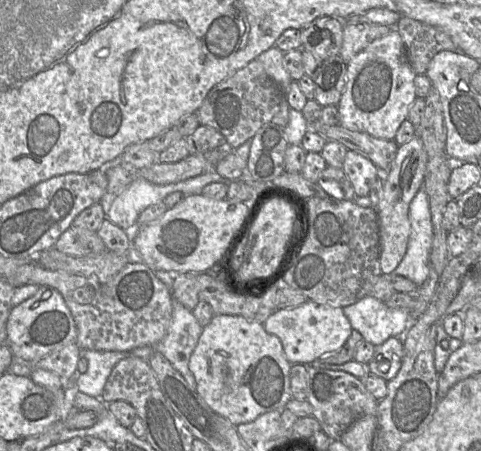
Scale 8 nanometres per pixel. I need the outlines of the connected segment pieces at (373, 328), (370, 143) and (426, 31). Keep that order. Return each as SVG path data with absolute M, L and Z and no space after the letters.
M366 295L342 309L352 329L374 346L383 344L390 337L403 336L407 331L410 311L405 308L389 308L385 302L374 297Z
M310 123L310 129L323 136L327 141L337 141L347 150L355 151L372 161L375 166L389 170L395 159L399 145L394 140L375 138L363 132L351 131L340 125L330 126Z
M401 17L396 24L407 60L416 74L425 74L429 62L440 51L461 52L442 29L426 23Z

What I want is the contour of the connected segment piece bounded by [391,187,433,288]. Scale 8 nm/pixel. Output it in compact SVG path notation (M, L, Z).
M423 187L410 202L409 220L411 233L407 251L398 267L391 274L408 278L419 288L429 274L429 256L433 241L428 195Z

